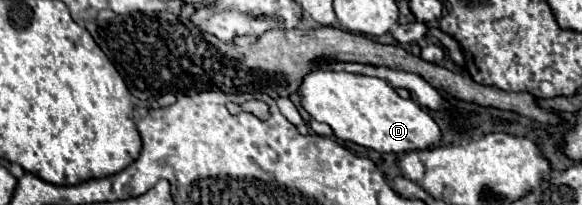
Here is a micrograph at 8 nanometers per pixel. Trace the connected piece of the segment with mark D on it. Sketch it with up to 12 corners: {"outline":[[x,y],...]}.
{"outline":[[315,70],[301,106],[339,140],[425,150],[435,120],[385,80]]}

